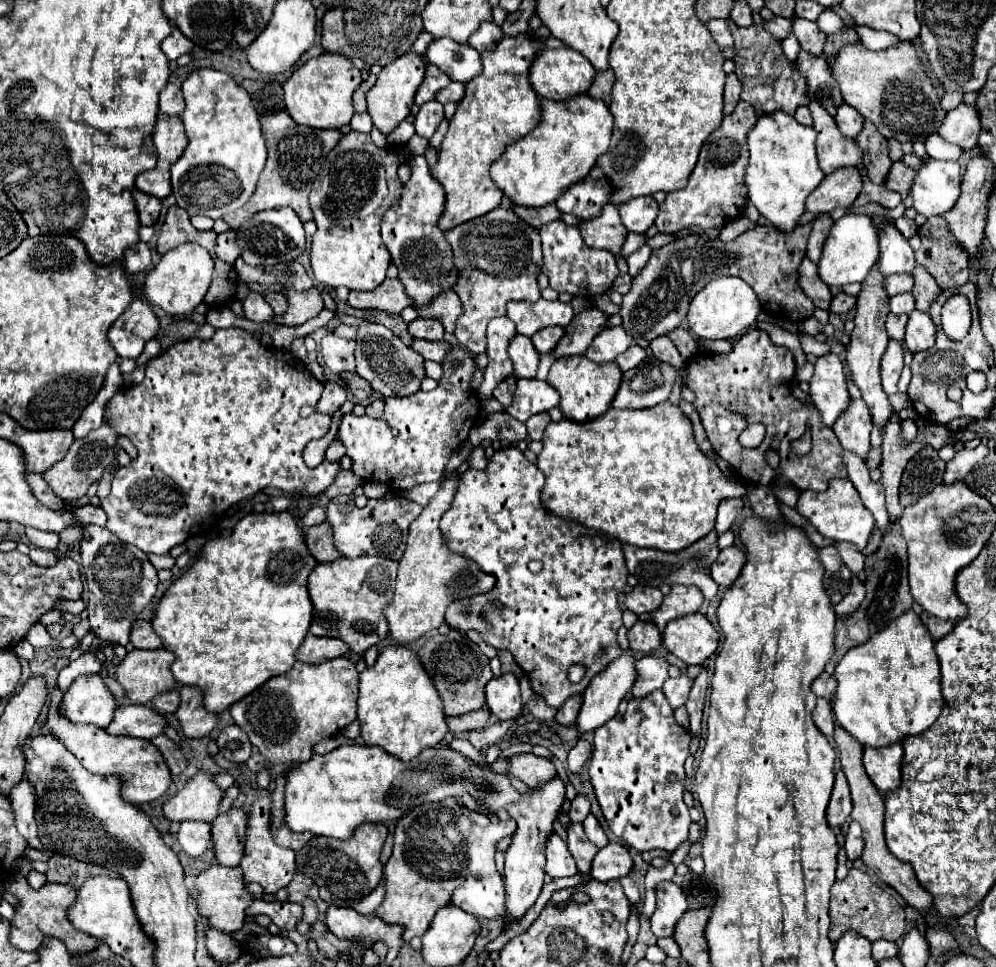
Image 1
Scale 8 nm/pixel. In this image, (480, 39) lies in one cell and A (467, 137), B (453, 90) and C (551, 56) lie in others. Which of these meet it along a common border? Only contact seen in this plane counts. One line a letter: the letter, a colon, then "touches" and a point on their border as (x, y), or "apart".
A: touches (494, 47)
B: apart
C: apart

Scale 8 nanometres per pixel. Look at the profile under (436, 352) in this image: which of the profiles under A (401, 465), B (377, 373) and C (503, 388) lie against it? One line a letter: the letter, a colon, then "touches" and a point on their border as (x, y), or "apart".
A: touches (446, 355)
B: touches (417, 352)
C: apart

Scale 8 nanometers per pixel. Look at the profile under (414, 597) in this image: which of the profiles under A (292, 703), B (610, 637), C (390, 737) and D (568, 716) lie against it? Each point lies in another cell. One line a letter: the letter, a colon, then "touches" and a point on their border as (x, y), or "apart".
A: apart
B: touches (462, 556)
C: touches (399, 645)
D: apart

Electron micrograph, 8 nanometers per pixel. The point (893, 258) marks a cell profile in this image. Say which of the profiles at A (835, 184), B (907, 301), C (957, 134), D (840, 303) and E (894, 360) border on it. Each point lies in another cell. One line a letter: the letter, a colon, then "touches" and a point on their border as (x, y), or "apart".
A: apart
B: apart
C: apart
D: apart
E: apart

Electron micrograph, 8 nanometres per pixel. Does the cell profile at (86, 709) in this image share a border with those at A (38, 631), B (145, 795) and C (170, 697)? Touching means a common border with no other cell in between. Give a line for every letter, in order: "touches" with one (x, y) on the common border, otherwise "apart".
A: apart
B: touches (78, 723)
C: apart

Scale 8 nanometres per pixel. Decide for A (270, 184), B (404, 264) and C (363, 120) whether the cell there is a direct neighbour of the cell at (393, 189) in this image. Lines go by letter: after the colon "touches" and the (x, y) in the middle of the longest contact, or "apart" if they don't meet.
A: touches (316, 178)
B: touches (381, 224)
C: touches (360, 131)

